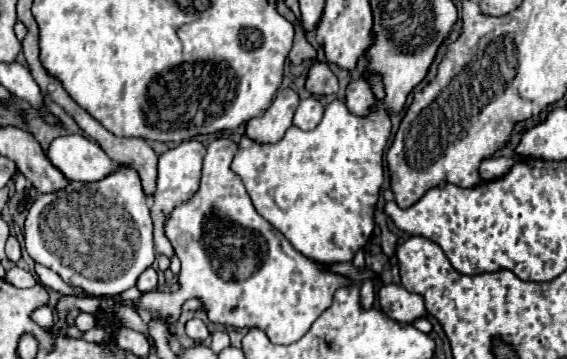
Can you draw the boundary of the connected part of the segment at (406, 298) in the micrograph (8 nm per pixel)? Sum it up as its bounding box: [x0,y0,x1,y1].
[378,284,426,324]

